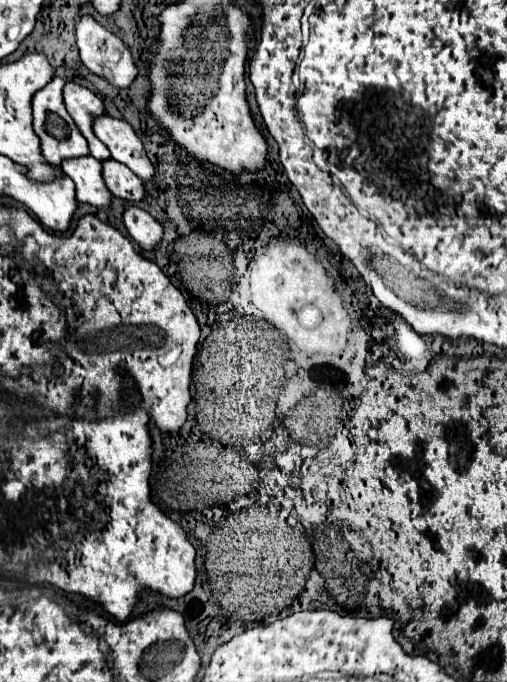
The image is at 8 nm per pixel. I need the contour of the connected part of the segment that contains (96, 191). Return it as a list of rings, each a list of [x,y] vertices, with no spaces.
[[[77,157],[75,161],[63,161],[63,173],[73,179],[77,187],[77,201],[93,205],[97,209],[109,209],[113,195],[107,189],[103,175],[101,175],[101,161],[95,157]]]

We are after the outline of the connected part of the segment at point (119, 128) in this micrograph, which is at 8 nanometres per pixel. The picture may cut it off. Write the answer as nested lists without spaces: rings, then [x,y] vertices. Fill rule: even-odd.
[[[105,115],[99,121],[95,121],[93,131],[107,145],[115,161],[127,165],[139,179],[153,181],[155,169],[143,149],[141,139],[135,135],[127,121]]]

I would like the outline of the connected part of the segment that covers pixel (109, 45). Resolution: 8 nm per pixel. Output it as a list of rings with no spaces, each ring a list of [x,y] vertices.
[[[83,15],[77,21],[77,47],[81,51],[83,65],[89,71],[93,71],[95,75],[107,79],[111,85],[123,89],[123,87],[129,87],[135,81],[139,69],[137,69],[137,65],[133,61],[133,55],[131,55],[129,47],[117,35],[113,35],[105,27],[101,27],[91,15]]]

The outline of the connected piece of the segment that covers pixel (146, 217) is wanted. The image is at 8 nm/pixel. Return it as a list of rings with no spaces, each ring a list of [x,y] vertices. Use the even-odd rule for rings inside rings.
[[[131,205],[125,209],[123,221],[125,221],[129,235],[135,239],[135,243],[139,243],[139,247],[143,251],[155,251],[157,249],[157,245],[163,239],[163,227],[149,213]]]

